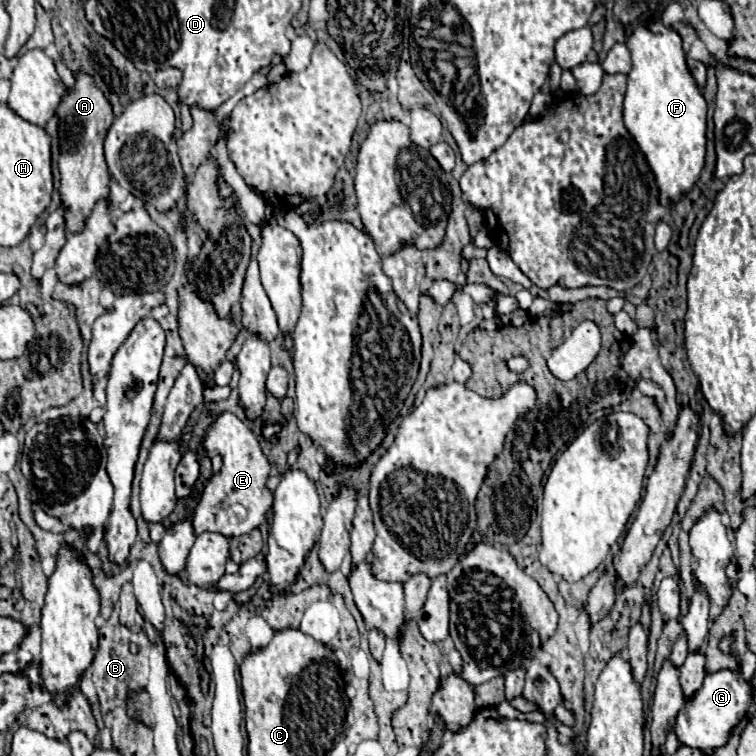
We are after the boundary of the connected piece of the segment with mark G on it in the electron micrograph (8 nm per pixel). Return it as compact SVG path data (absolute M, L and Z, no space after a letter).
M722 669L718 673L708 673L704 679L704 685L700 691L692 697L692 703L686 703L682 711L676 717L674 731L678 735L678 741L688 747L696 749L718 749L728 743L732 729L738 725L738 721L746 715L750 703L752 703L752 683L744 681L736 671Z

